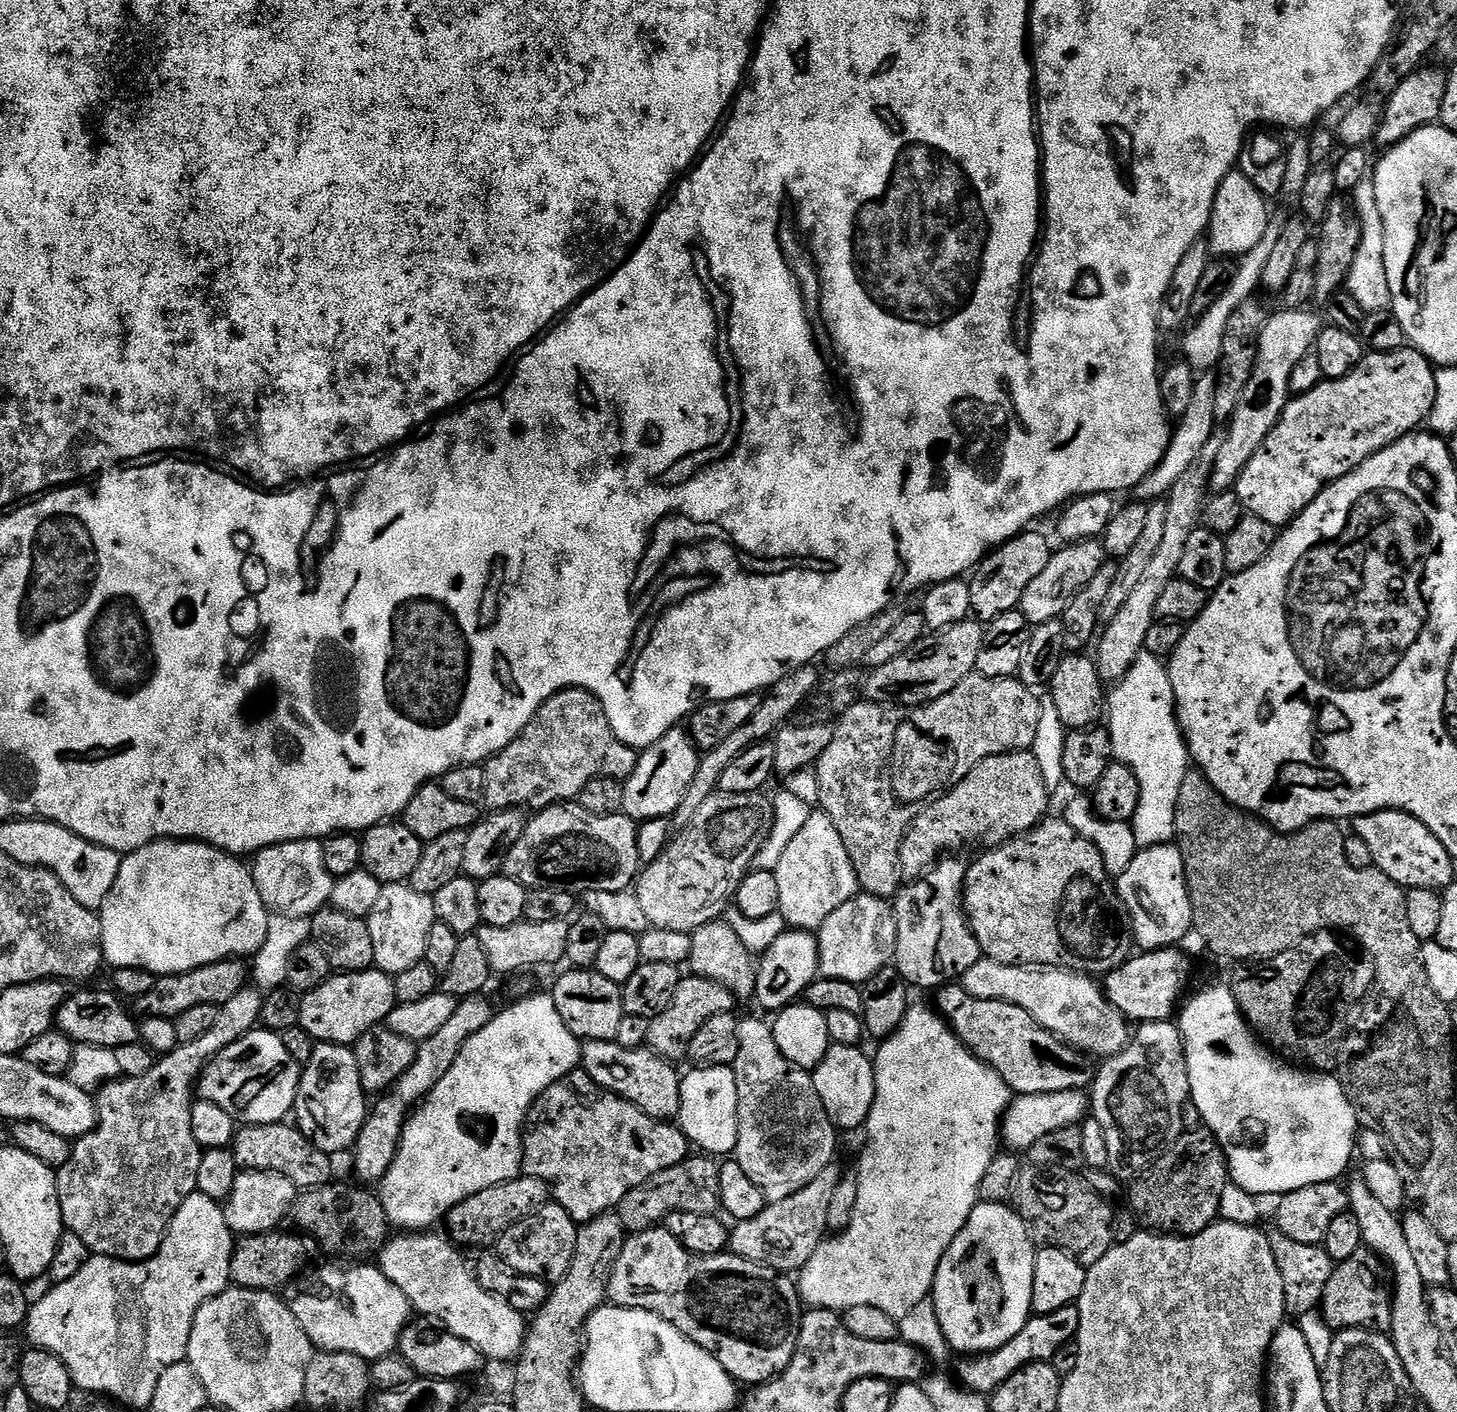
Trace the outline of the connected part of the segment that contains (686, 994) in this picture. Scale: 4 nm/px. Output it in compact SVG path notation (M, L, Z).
M695 974L685 975L680 981L678 991L674 994L674 1002L670 1002L670 1006L662 1014L650 1020L647 1047L663 1056L665 1060L683 1061L687 1057L694 1034L698 1034L698 1030L702 1030L702 1026L706 1026L706 1022L710 1022L714 1014L732 1012L737 1004L736 997L726 986Z

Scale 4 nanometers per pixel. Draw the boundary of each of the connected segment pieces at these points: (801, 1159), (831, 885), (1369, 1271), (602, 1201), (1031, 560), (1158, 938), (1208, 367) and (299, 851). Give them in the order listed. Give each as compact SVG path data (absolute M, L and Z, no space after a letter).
M752 1016L749 1020L746 1020L746 1018L740 1020L738 1026L738 1058L734 1065L734 1071L738 1082L738 1142L734 1153L735 1162L738 1166L742 1166L742 1170L746 1170L750 1182L754 1182L754 1186L758 1186L758 1190L762 1190L765 1201L771 1202L790 1198L790 1194L798 1194L798 1190L802 1190L802 1186L814 1182L814 1178L818 1178L818 1174L822 1174L822 1170L826 1170L826 1166L830 1166L837 1159L836 1135L838 1135L838 1129L826 1114L826 1106L822 1106L822 1098L818 1098L818 1090L814 1090L812 1072L807 1068L794 1066L794 1062L790 1062L790 1058L786 1058L782 1054L782 1050L778 1050L778 1042L774 1042L772 1025L767 1019L764 1021Z
M822 810L811 811L808 822L787 846L774 871L779 911L791 929L816 932L828 916L859 895L857 872L833 820Z
M1361 1250L1346 1262L1336 1264L1332 1277L1326 1284L1319 1311L1333 1330L1366 1328L1370 1332L1387 1333L1392 1326L1392 1298L1390 1288L1380 1277L1382 1261L1368 1250Z
M582 1070L554 1082L554 1086L533 1102L522 1133L523 1175L546 1182L551 1199L561 1204L577 1225L619 1209L622 1198L626 1198L634 1186L642 1186L646 1178L670 1170L670 1166L678 1166L678 1162L687 1160L689 1155L688 1138L675 1123L650 1118L650 1114L638 1110L638 1106L626 1098L598 1086L598 1082Z
M1025 530L1012 540L1007 540L998 548L992 549L971 573L968 585L970 586L970 606L972 616L981 622L997 620L1002 614L1017 611L1022 602L1022 594L1046 570L1054 551L1053 545L1048 545L1048 540L1043 531Z
M1175 843L1140 848L1134 862L1130 862L1130 866L1115 877L1114 892L1119 903L1126 906L1128 917L1132 920L1132 939L1137 949L1153 952L1156 948L1170 948L1179 945L1179 940L1193 931L1192 903L1184 873L1184 859Z
M1273 215L1269 219L1266 234L1262 234L1258 246L1254 246L1254 250L1250 250L1245 256L1239 257L1236 273L1226 294L1222 294L1222 298L1218 298L1218 302L1214 302L1214 306L1210 306L1210 310L1199 313L1198 319L1187 329L1189 332L1184 338L1183 359L1197 374L1211 373L1219 365L1222 358L1222 338L1226 338L1226 325L1230 322L1230 314L1234 314L1234 310L1238 310L1238 306L1242 306L1242 302L1251 300L1257 295L1256 288L1258 292L1262 285L1262 270L1266 270L1266 262L1274 254L1274 249L1278 246L1278 238L1282 238L1282 230L1288 225L1288 221L1287 215Z
M295 840L282 842L255 853L251 861L252 877L262 894L262 902L272 916L286 918L311 918L323 908L329 907L332 898L334 878L326 870L322 858L320 840Z

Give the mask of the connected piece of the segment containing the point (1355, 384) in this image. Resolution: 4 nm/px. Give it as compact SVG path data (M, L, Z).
M1411 346L1395 352L1369 351L1350 374L1337 380L1325 378L1314 390L1293 395L1272 433L1236 479L1234 490L1244 504L1245 513L1277 526L1291 524L1318 498L1322 489L1362 466L1362 462L1386 446L1417 431L1427 421L1436 397L1436 374L1432 361Z

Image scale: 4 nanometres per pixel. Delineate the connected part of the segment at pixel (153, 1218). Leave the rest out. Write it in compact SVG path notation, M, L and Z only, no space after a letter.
M255 986L238 990L230 1002L219 1005L214 1027L202 1038L179 1044L170 1054L159 1057L146 1074L109 1080L95 1093L96 1126L73 1143L72 1157L56 1172L64 1227L86 1242L89 1253L135 1262L149 1260L160 1249L178 1206L198 1189L202 1149L194 1138L194 1126L190 1126L194 1089L204 1068L219 1052L260 1024L264 999Z

